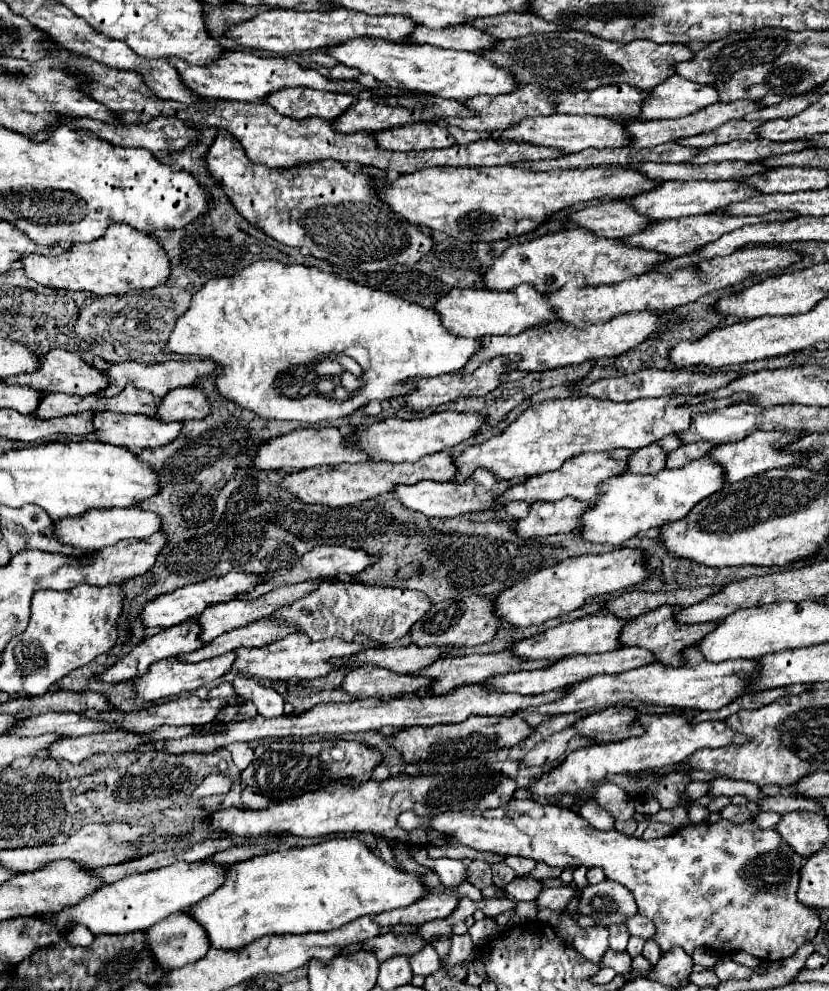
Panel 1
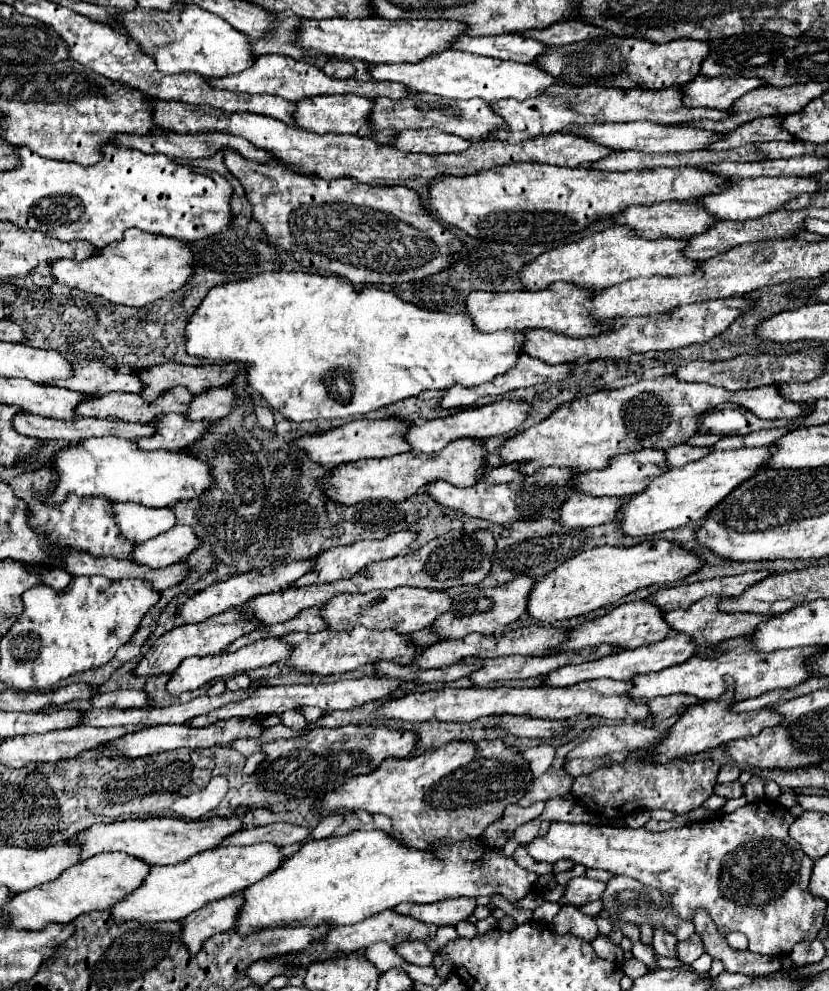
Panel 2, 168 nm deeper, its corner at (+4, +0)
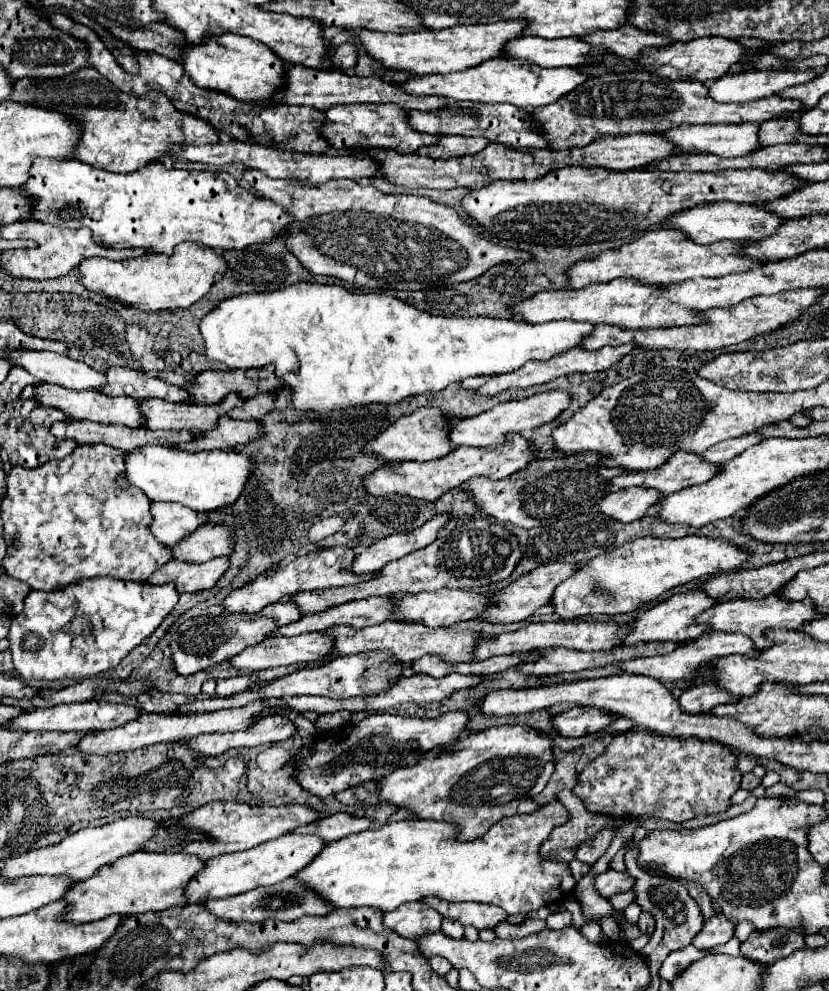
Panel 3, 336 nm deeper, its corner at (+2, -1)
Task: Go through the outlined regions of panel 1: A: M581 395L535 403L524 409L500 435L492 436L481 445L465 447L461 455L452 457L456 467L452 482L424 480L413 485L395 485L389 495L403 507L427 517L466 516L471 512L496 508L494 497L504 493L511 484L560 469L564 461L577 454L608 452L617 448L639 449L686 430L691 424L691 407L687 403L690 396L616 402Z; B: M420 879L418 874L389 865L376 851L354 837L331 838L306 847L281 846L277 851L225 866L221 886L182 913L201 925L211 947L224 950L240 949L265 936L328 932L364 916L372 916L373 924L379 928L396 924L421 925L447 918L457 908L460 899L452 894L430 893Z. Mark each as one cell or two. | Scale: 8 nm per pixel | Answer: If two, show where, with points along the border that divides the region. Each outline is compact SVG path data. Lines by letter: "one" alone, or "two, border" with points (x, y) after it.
A: two, border (525, 478), (510, 482), (479, 468), (460, 484), (452, 482)
B: two, border (428, 892), (406, 906), (383, 910), (372, 916)

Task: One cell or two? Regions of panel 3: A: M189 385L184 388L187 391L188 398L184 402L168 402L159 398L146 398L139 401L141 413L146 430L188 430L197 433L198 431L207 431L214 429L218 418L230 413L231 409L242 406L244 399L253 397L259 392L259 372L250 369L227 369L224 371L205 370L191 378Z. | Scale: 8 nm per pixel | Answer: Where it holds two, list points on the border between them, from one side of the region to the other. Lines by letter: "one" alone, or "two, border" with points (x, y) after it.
A: two, border (243, 399), (238, 394), (231, 392), (215, 403), (186, 401)

